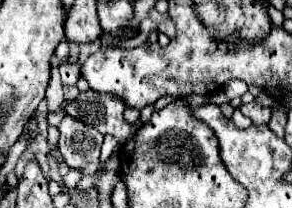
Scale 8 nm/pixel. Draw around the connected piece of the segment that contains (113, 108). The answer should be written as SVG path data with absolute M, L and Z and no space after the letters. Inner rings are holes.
M96 91L80 93L72 105L66 107L66 113L74 119L80 119L86 125L92 125L102 135L114 135L120 145L124 145L128 139L132 139L138 131L136 125L128 123L124 119L126 103L112 95L102 95Z

